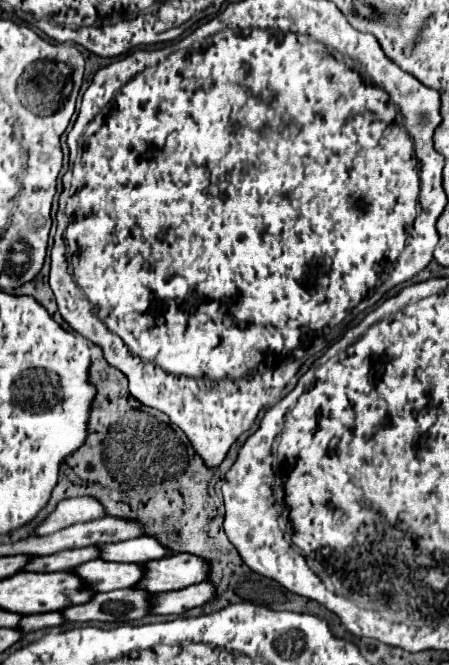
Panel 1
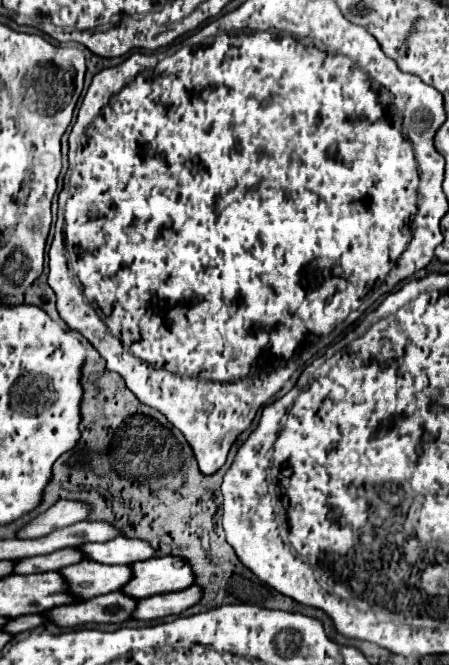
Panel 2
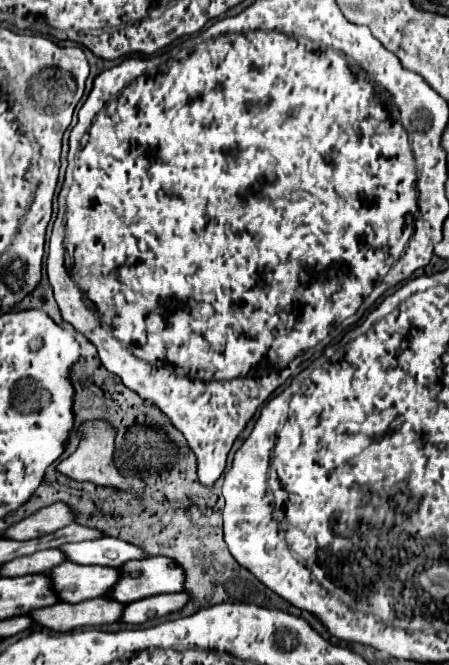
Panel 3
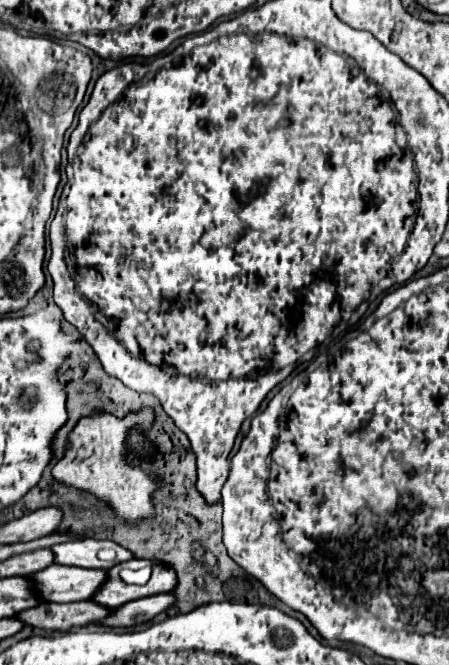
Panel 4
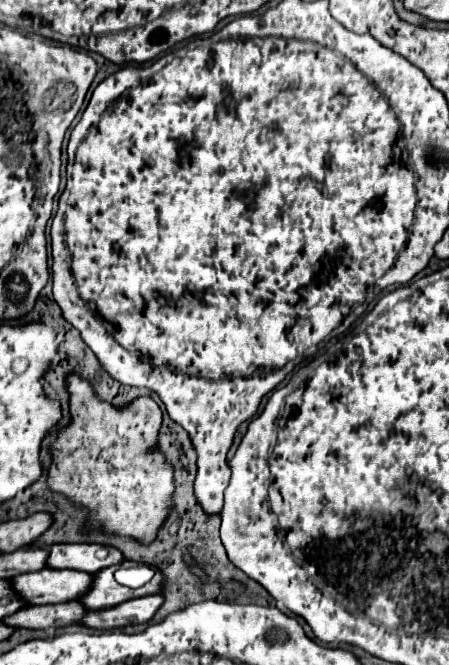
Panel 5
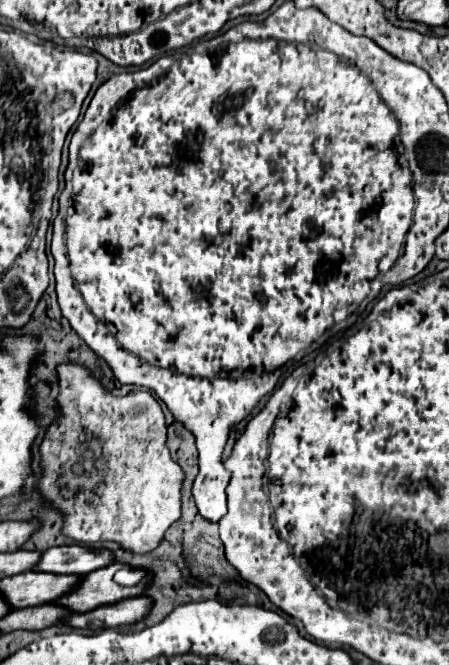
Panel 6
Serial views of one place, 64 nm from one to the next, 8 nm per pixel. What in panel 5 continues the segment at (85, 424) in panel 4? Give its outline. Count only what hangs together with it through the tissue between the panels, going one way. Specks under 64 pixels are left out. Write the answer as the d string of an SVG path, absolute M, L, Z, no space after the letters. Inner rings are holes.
M76 374L68 376L68 390L70 390L72 424L70 428L60 432L58 442L52 446L54 464L48 472L52 490L66 494L70 500L82 506L88 506L92 510L88 526L104 528L110 534L132 536L144 544L152 542L156 538L158 528L164 524L168 516L168 510L172 506L170 496L174 492L172 468L164 464L164 456L160 452L154 452L154 458L150 454L150 446L156 446L158 430L162 424L162 412L158 404L152 398L138 398L126 408L116 410L110 404L98 400L94 396L92 386L80 380Z

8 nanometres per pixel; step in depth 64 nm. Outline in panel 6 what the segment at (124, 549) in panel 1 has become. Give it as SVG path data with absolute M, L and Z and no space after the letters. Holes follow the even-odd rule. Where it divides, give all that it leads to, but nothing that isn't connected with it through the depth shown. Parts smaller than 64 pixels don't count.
M72 544L72 546L54 546L54 548L46 550L34 570L86 576L88 572L110 566L112 562L114 560L112 560L110 550L100 550L99 552L86 548L86 546L80 546L80 544Z

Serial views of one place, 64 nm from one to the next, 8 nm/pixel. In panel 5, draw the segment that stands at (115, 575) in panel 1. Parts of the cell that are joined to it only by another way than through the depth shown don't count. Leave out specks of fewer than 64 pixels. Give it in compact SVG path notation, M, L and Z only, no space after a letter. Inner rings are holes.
M44 568L38 572L20 574L12 580L16 592L28 600L28 604L58 604L68 600L80 600L94 582L94 574Z

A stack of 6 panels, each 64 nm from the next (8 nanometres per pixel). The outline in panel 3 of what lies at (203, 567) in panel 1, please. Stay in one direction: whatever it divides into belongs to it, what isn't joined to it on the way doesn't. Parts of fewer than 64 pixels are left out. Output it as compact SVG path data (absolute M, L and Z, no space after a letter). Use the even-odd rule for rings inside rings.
M148 556L128 562L120 568L120 572L120 584L116 584L110 594L114 600L120 600L124 604L156 594L184 590L184 570L166 556ZM134 572L140 572L140 576L132 576Z

